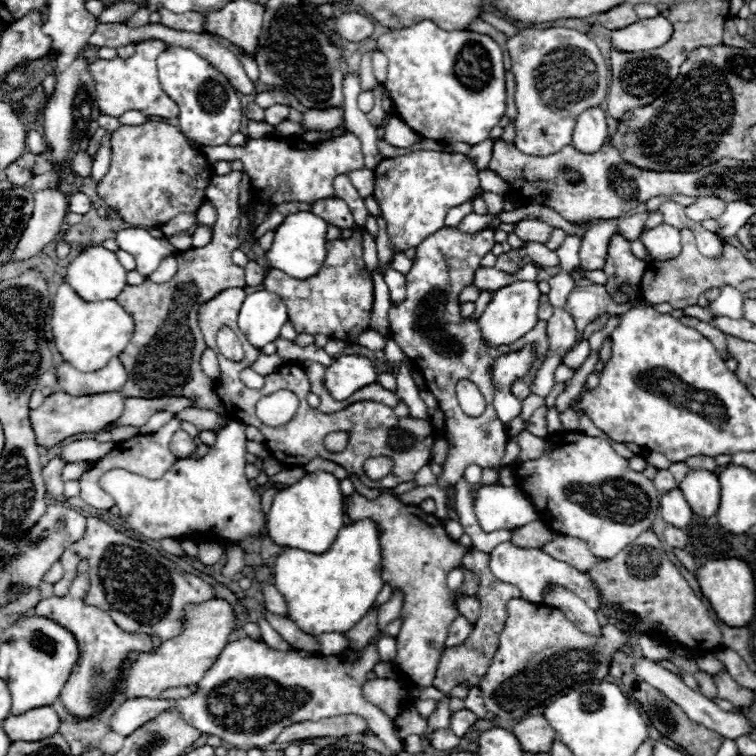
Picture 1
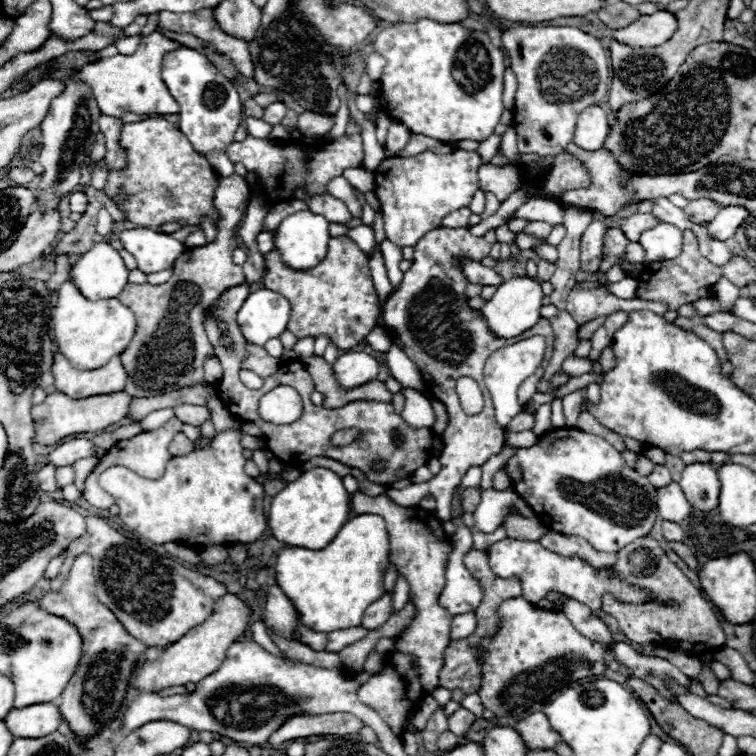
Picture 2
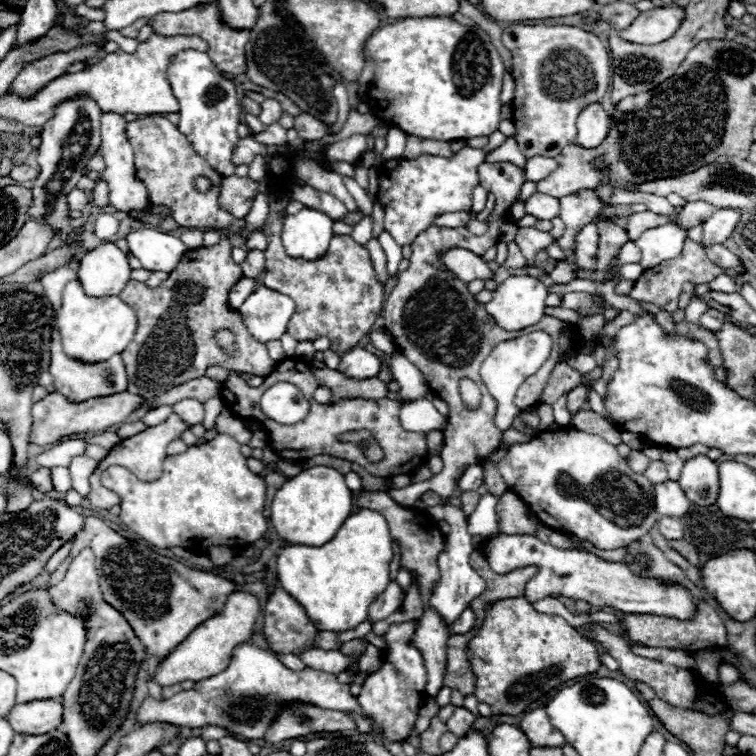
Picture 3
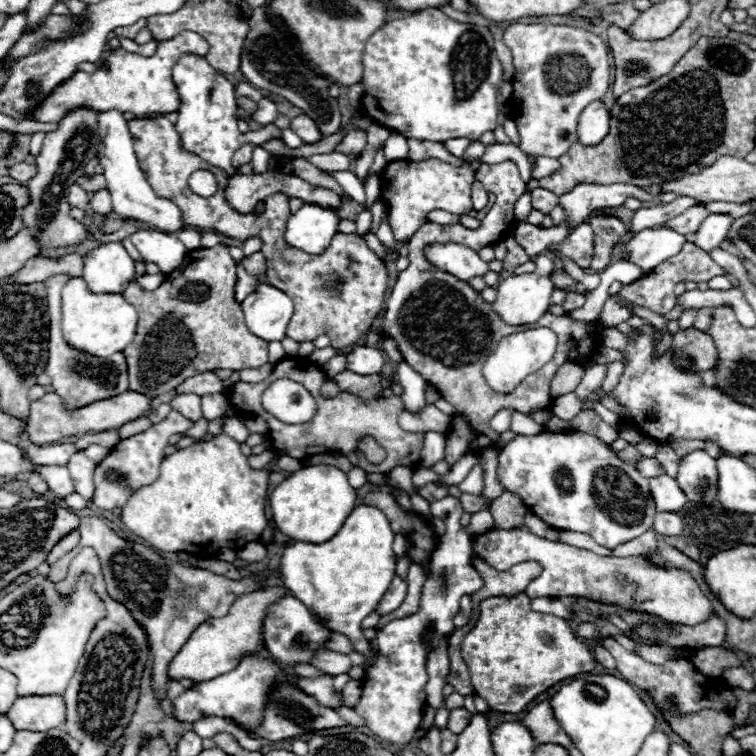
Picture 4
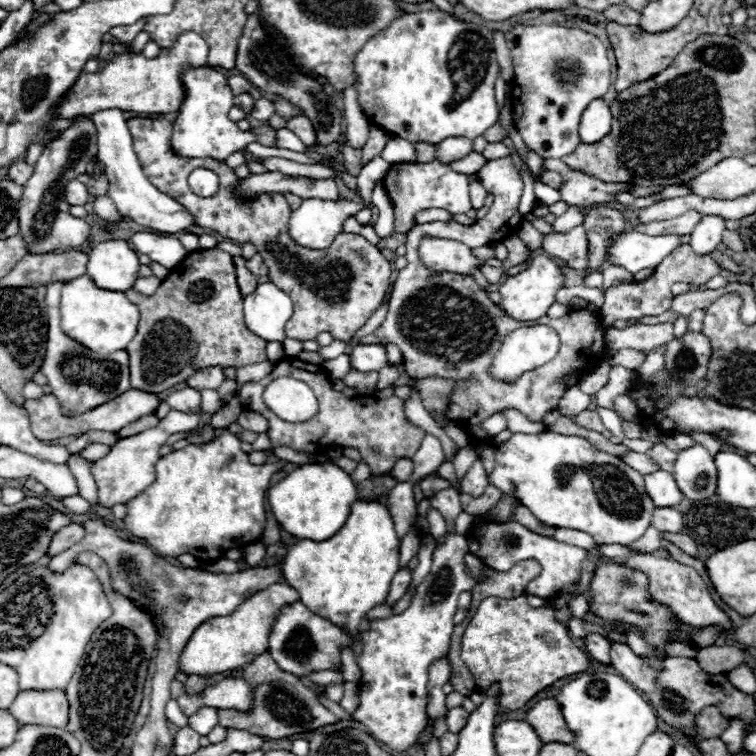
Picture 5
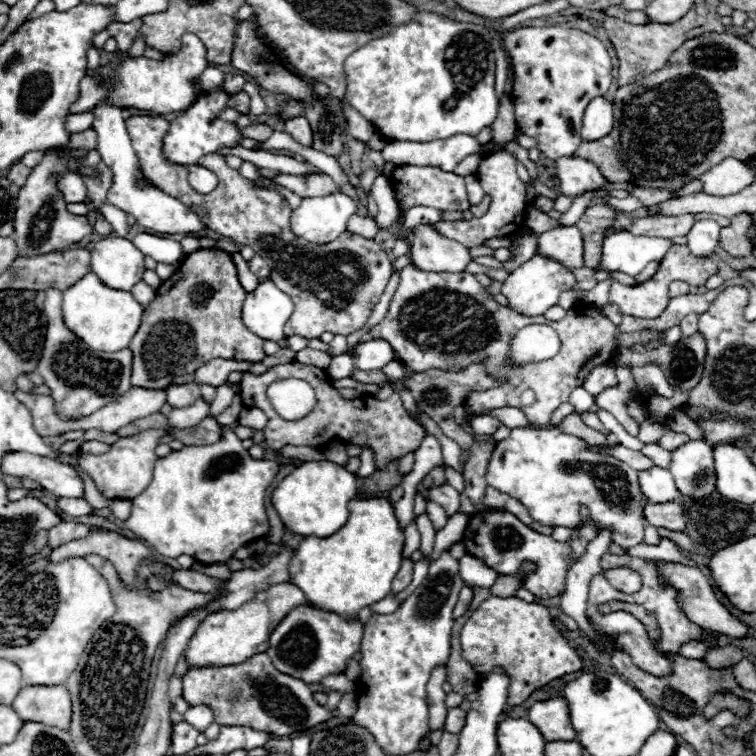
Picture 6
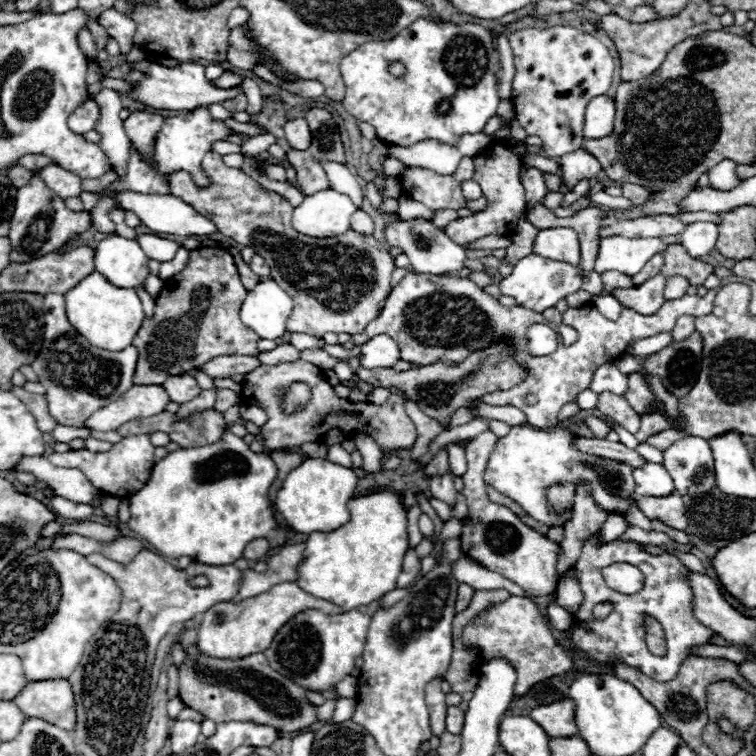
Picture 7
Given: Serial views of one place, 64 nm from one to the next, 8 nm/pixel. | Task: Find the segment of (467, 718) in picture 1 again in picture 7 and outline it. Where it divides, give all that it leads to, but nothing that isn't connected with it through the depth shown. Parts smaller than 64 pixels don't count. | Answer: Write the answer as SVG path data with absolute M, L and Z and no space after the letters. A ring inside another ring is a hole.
M448 706L448 714L446 714L446 732L452 734L460 734L464 726L464 712L458 706Z

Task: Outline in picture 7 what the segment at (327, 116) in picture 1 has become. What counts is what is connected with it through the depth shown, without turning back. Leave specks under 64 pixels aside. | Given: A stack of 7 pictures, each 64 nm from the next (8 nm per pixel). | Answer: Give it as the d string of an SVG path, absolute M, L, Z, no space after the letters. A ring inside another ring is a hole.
M304 118L288 120L284 124L284 138L286 138L290 148L306 150L310 146L310 140L312 140L312 134L310 134L310 128L308 128L306 120Z

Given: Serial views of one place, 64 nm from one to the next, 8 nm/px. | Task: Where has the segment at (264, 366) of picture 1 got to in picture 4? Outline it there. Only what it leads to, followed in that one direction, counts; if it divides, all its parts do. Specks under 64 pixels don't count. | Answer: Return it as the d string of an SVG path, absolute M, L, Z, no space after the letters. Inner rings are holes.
M224 244L190 250L184 262L154 292L144 292L132 282L122 292L138 310L136 338L124 348L130 390L154 398L174 390L198 372L216 368L242 370L268 362L268 342L246 328L242 306L234 298L234 286L236 262ZM168 326L182 326L186 330L164 330Z

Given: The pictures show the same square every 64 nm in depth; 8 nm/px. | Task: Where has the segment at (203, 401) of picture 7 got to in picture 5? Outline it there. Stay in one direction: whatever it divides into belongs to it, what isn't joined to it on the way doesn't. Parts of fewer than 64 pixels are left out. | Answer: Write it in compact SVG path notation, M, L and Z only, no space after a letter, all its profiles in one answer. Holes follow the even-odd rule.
M170 410L168 416L160 422L160 426L152 428L152 430L144 430L144 434L134 434L132 438L120 438L106 456L102 456L100 460L92 460L90 462L90 472L96 480L98 486L98 498L100 498L100 506L112 508L118 502L128 502L134 496L138 496L142 490L146 490L156 476L156 460L160 458L158 450L162 444L166 444L166 438L170 434L176 432L186 432L198 426L200 422L200 414L194 412L180 412L180 410Z

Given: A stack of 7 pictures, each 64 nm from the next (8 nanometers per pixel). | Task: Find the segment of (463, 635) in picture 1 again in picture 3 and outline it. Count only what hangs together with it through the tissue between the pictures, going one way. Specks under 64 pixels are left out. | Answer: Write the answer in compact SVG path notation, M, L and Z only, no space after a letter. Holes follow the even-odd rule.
M468 606L468 608L456 618L456 622L450 626L450 632L452 632L452 634L464 634L464 632L468 632L468 630L474 626L474 622L476 622L474 612L472 612L472 608Z

